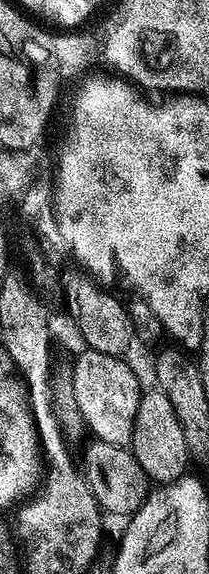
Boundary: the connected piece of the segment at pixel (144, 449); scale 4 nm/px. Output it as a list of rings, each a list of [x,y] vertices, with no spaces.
[[[149,388],[141,393],[138,412],[134,416],[134,436],[130,449],[138,464],[142,464],[142,472],[146,472],[146,476],[153,483],[173,482],[189,469],[186,432],[178,416],[174,416],[174,404],[170,404],[170,400],[161,390]]]

